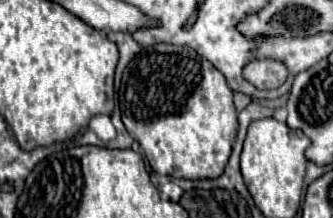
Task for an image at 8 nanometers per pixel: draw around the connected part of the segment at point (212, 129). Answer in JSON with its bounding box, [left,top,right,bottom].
[119,44,239,180]

